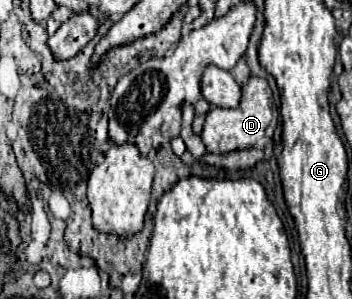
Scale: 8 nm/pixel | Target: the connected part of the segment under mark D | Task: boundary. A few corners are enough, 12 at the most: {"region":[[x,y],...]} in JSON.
{"region":[[251,76],[237,108],[211,108],[201,140],[213,154],[265,148],[279,112]]}

